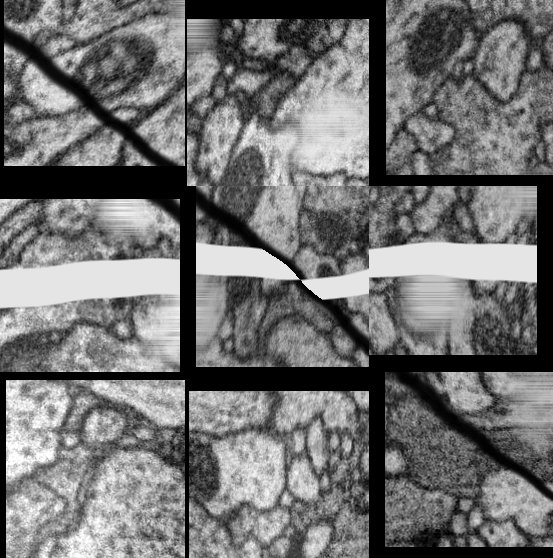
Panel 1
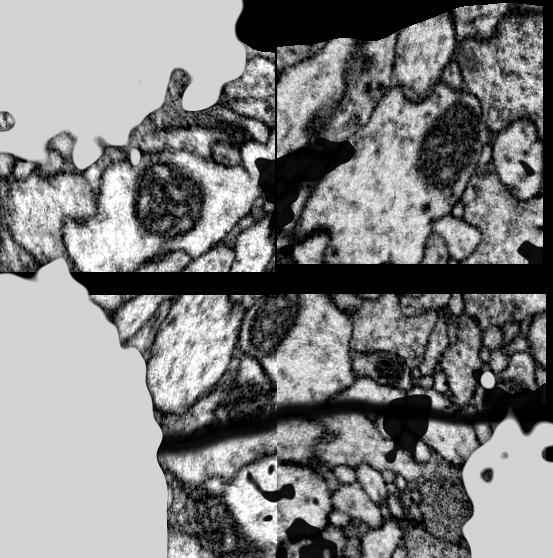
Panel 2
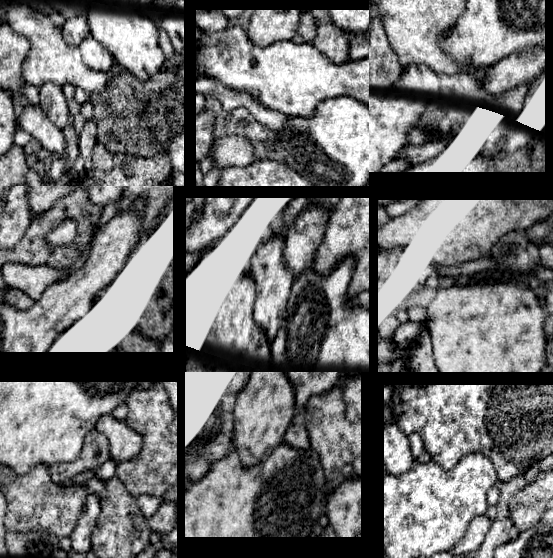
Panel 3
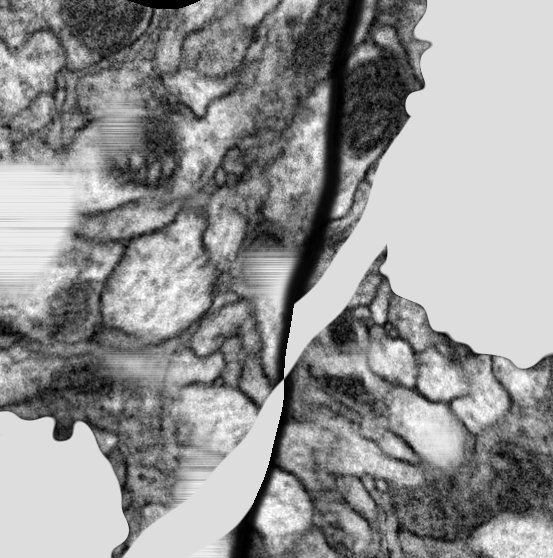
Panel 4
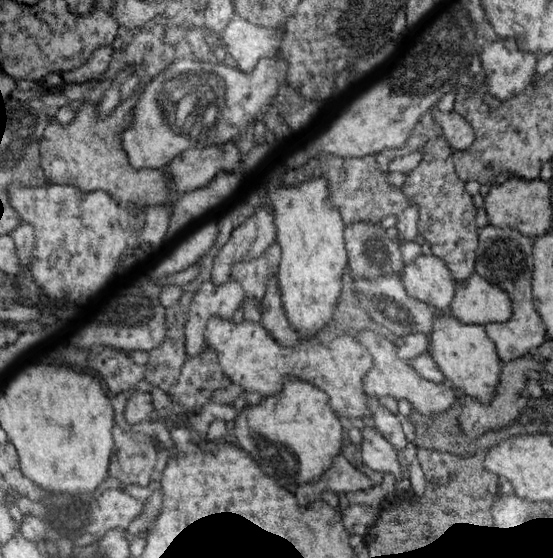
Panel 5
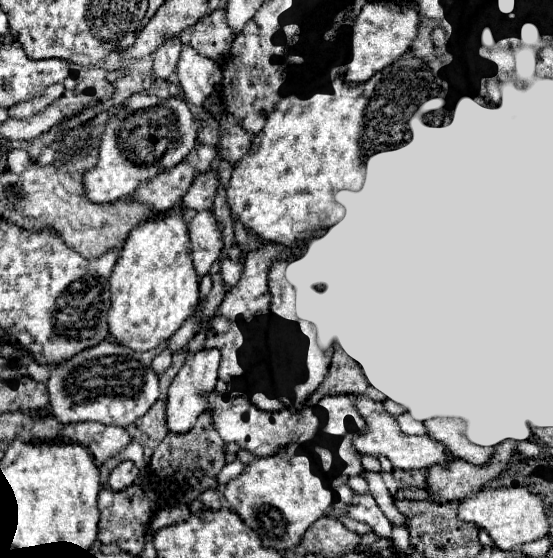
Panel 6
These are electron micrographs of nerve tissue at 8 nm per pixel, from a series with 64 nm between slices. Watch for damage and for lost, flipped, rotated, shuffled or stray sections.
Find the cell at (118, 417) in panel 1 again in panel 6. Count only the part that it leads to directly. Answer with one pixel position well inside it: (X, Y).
(126, 474)

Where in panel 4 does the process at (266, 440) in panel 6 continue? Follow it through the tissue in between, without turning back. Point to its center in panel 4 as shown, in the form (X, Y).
(224, 419)

